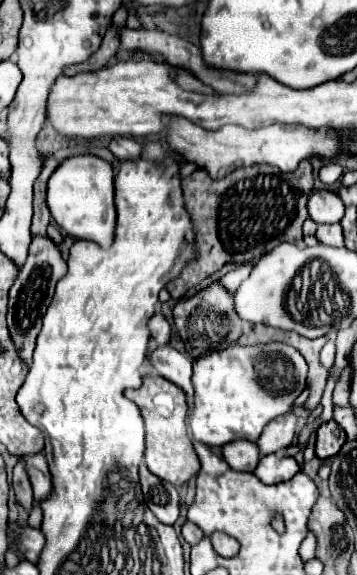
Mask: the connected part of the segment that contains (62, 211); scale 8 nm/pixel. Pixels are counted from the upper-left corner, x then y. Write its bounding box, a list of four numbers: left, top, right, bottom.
[48,155,116,247]

